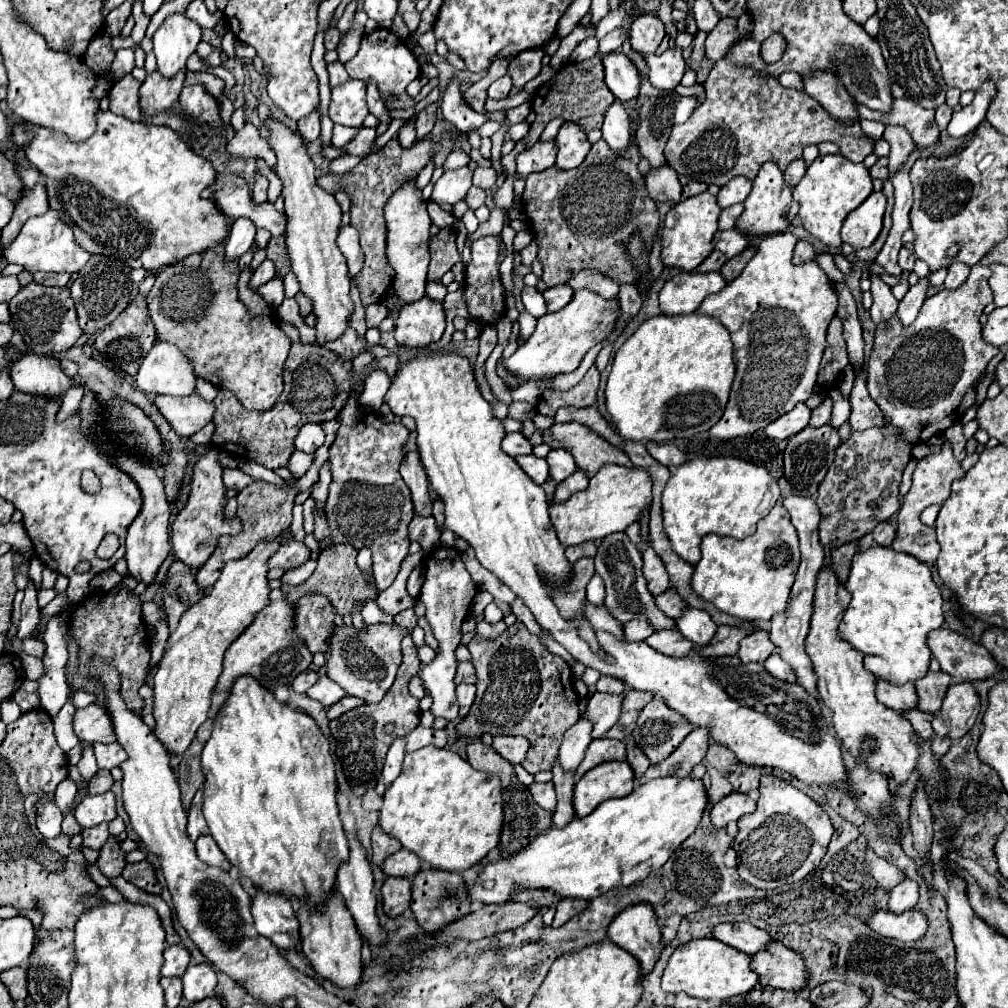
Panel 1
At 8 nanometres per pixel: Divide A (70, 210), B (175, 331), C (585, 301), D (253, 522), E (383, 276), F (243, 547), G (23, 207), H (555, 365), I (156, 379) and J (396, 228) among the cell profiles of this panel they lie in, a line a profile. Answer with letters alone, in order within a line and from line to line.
A
B
C H
D F
E
G
I
J

